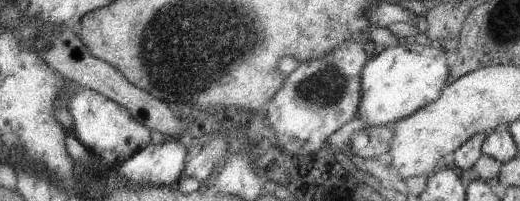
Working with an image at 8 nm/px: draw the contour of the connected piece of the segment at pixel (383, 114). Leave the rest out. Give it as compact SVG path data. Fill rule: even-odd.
M405 39L396 45L388 47L368 60L361 69L360 103L356 109L356 116L360 118L364 127L390 126L395 121L408 117L420 106L434 101L440 95L442 86L448 77L449 66L448 51L430 47L430 44L420 39Z

